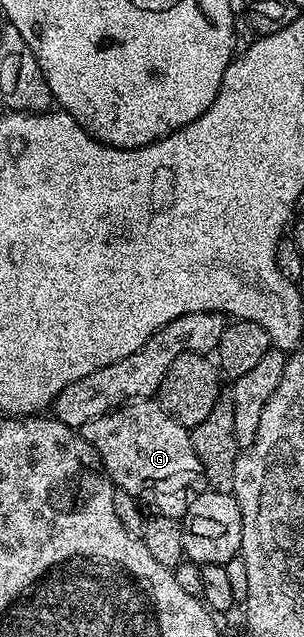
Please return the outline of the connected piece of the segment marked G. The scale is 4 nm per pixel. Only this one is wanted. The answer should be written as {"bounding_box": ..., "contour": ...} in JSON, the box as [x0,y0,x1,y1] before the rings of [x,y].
{"bounding_box":[79,400,206,519],"contour":[[[156,400],[130,401],[91,420],[87,425],[80,427],[79,432],[92,444],[93,450],[101,459],[101,469],[105,471],[114,487],[127,492],[148,509],[150,506],[150,511],[168,518],[180,519],[197,495],[206,489],[203,464],[199,464],[199,456],[195,456],[190,427],[179,424],[179,420],[171,417]]]}

